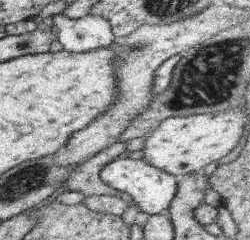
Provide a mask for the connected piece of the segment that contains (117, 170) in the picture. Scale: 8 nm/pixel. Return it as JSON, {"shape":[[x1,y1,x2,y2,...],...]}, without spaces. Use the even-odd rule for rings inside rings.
{"shape":[[121,155,104,165,100,169,99,177,109,187,127,193,146,217,159,214,159,211,163,211,163,209,168,209,170,201,175,195,178,180,171,174,158,170,141,159,133,160]]}

